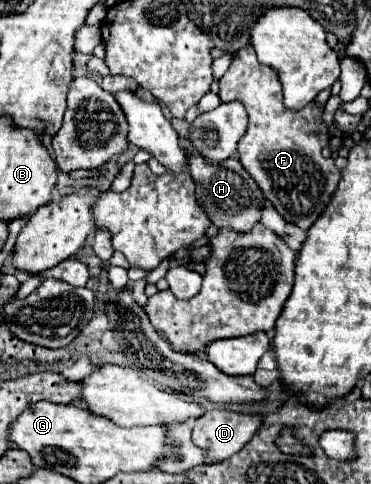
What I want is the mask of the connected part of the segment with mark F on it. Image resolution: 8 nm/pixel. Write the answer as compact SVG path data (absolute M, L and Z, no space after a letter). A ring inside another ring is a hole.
M252 46L238 50L228 72L220 78L220 90L222 102L240 100L250 116L248 130L238 142L242 166L286 222L308 230L330 204L340 182L340 170L334 166L328 150L330 130L322 120L324 106L312 102L304 110L286 110L278 74L256 60Z

